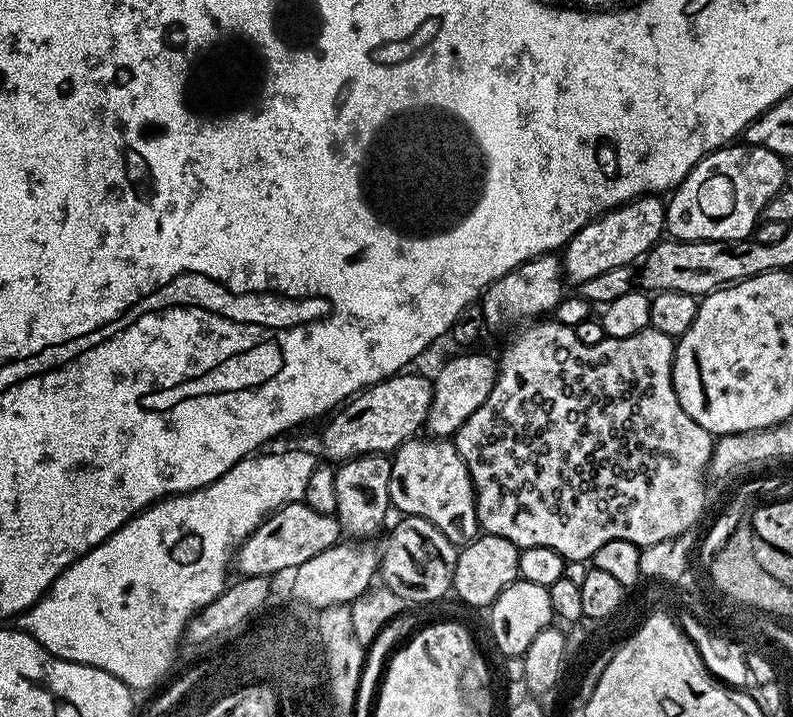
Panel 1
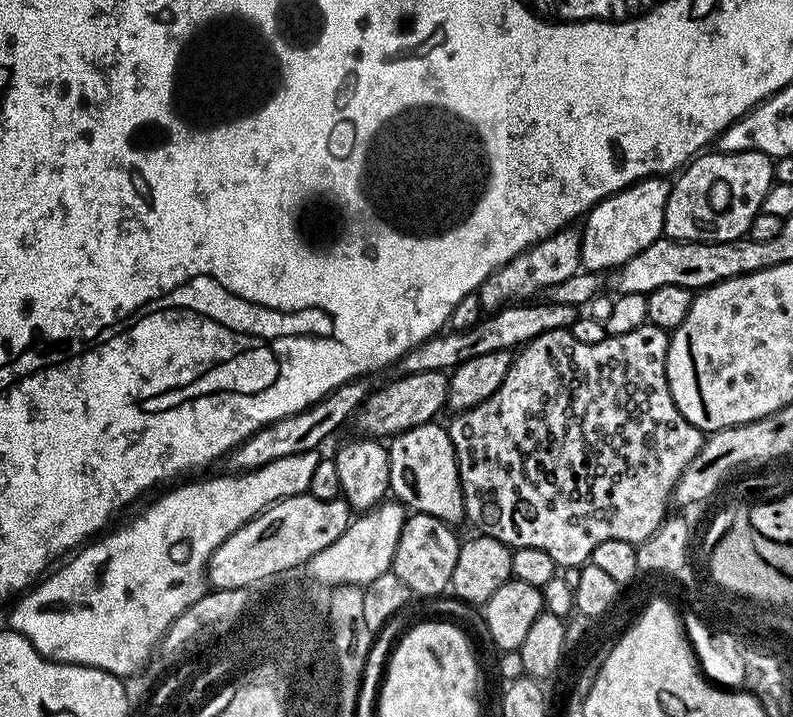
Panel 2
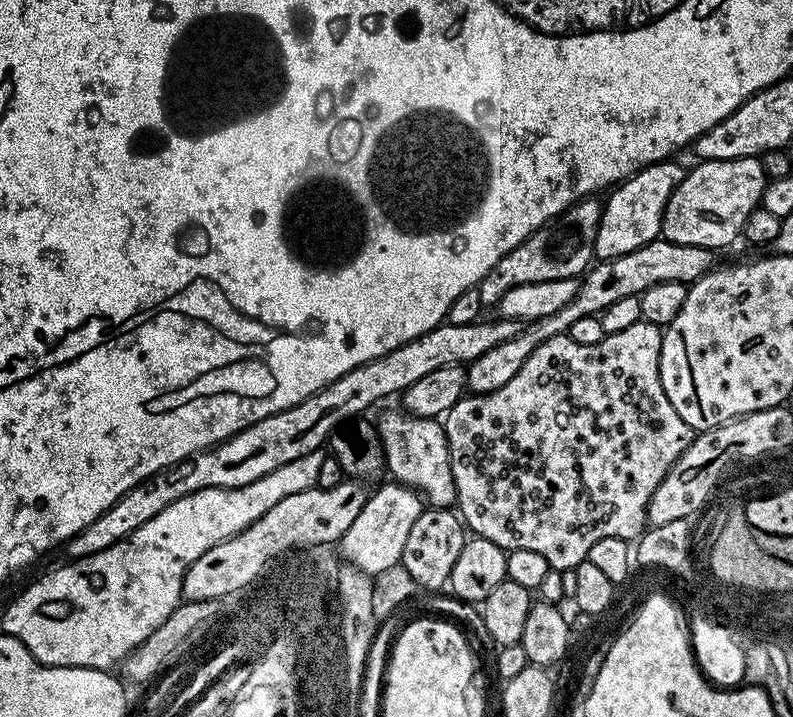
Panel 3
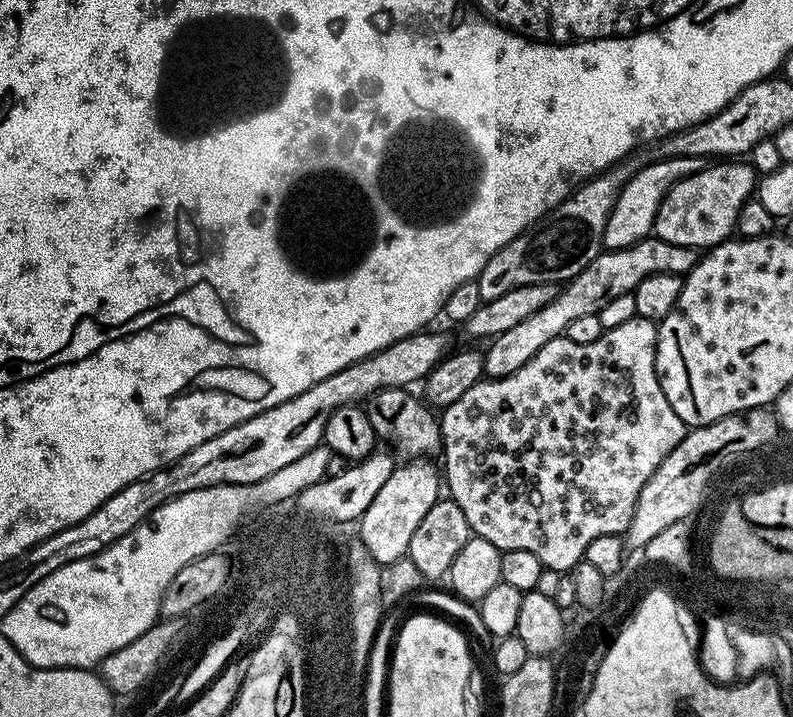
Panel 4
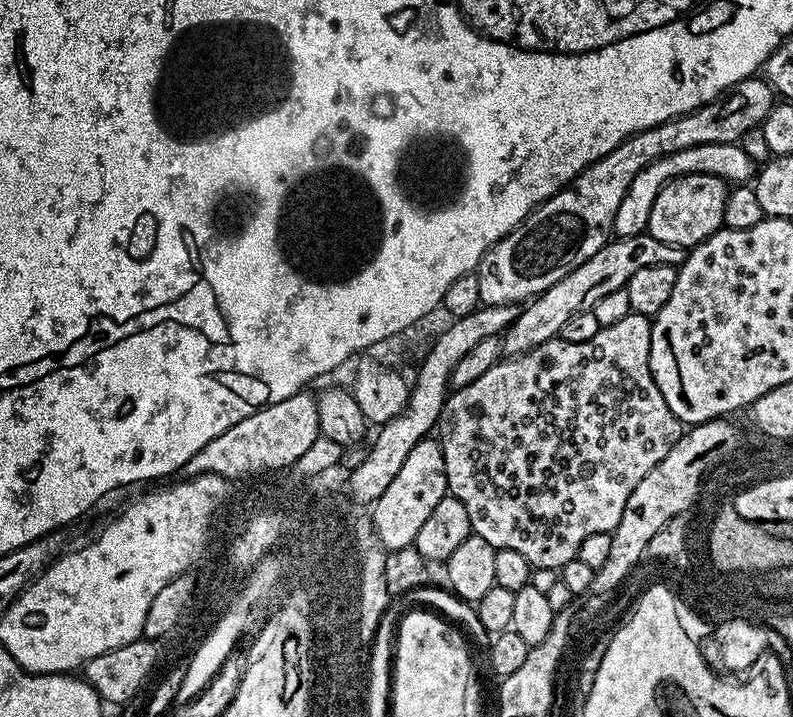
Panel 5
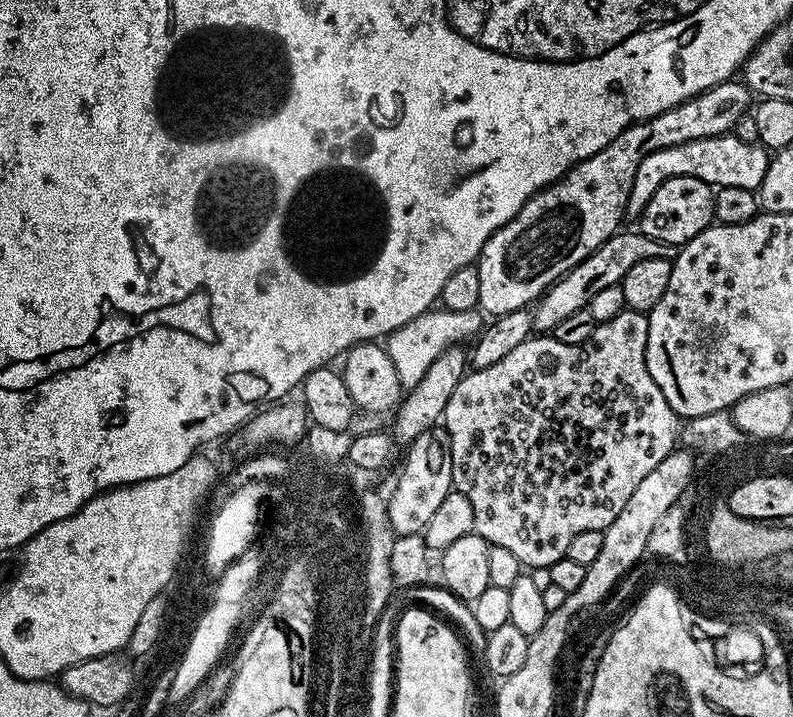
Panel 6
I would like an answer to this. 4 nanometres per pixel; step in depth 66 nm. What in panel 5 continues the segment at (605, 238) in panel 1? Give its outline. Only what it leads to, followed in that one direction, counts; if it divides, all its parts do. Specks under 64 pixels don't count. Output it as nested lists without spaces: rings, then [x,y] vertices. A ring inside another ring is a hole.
[[[739,143],[692,146],[690,150],[678,150],[674,154],[664,156],[645,166],[636,175],[634,182],[630,182],[630,190],[626,190],[626,198],[622,198],[621,204],[618,205],[618,214],[614,214],[613,233],[616,236],[645,235],[648,230],[650,206],[654,206],[654,198],[658,198],[664,184],[669,180],[677,180],[680,176],[717,176],[725,182],[740,186],[753,179],[754,163]]]

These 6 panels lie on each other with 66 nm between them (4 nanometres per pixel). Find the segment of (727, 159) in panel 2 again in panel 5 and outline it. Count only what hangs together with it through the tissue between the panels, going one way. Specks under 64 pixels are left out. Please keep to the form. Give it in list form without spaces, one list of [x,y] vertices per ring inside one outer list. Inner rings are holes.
[[[680,176],[662,186],[654,206],[650,206],[647,235],[670,246],[691,250],[724,227],[724,211],[729,185],[717,176]]]

